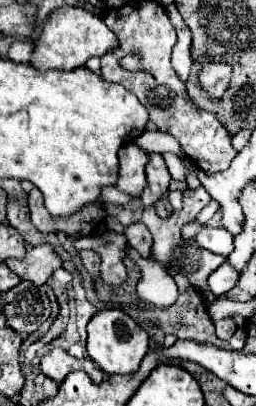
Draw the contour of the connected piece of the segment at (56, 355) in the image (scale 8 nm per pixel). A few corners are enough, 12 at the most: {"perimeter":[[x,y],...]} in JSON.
{"perimeter":[[55,347],[41,357],[45,377],[63,383],[71,371],[85,371],[93,383],[103,371],[91,359],[75,359]]}

